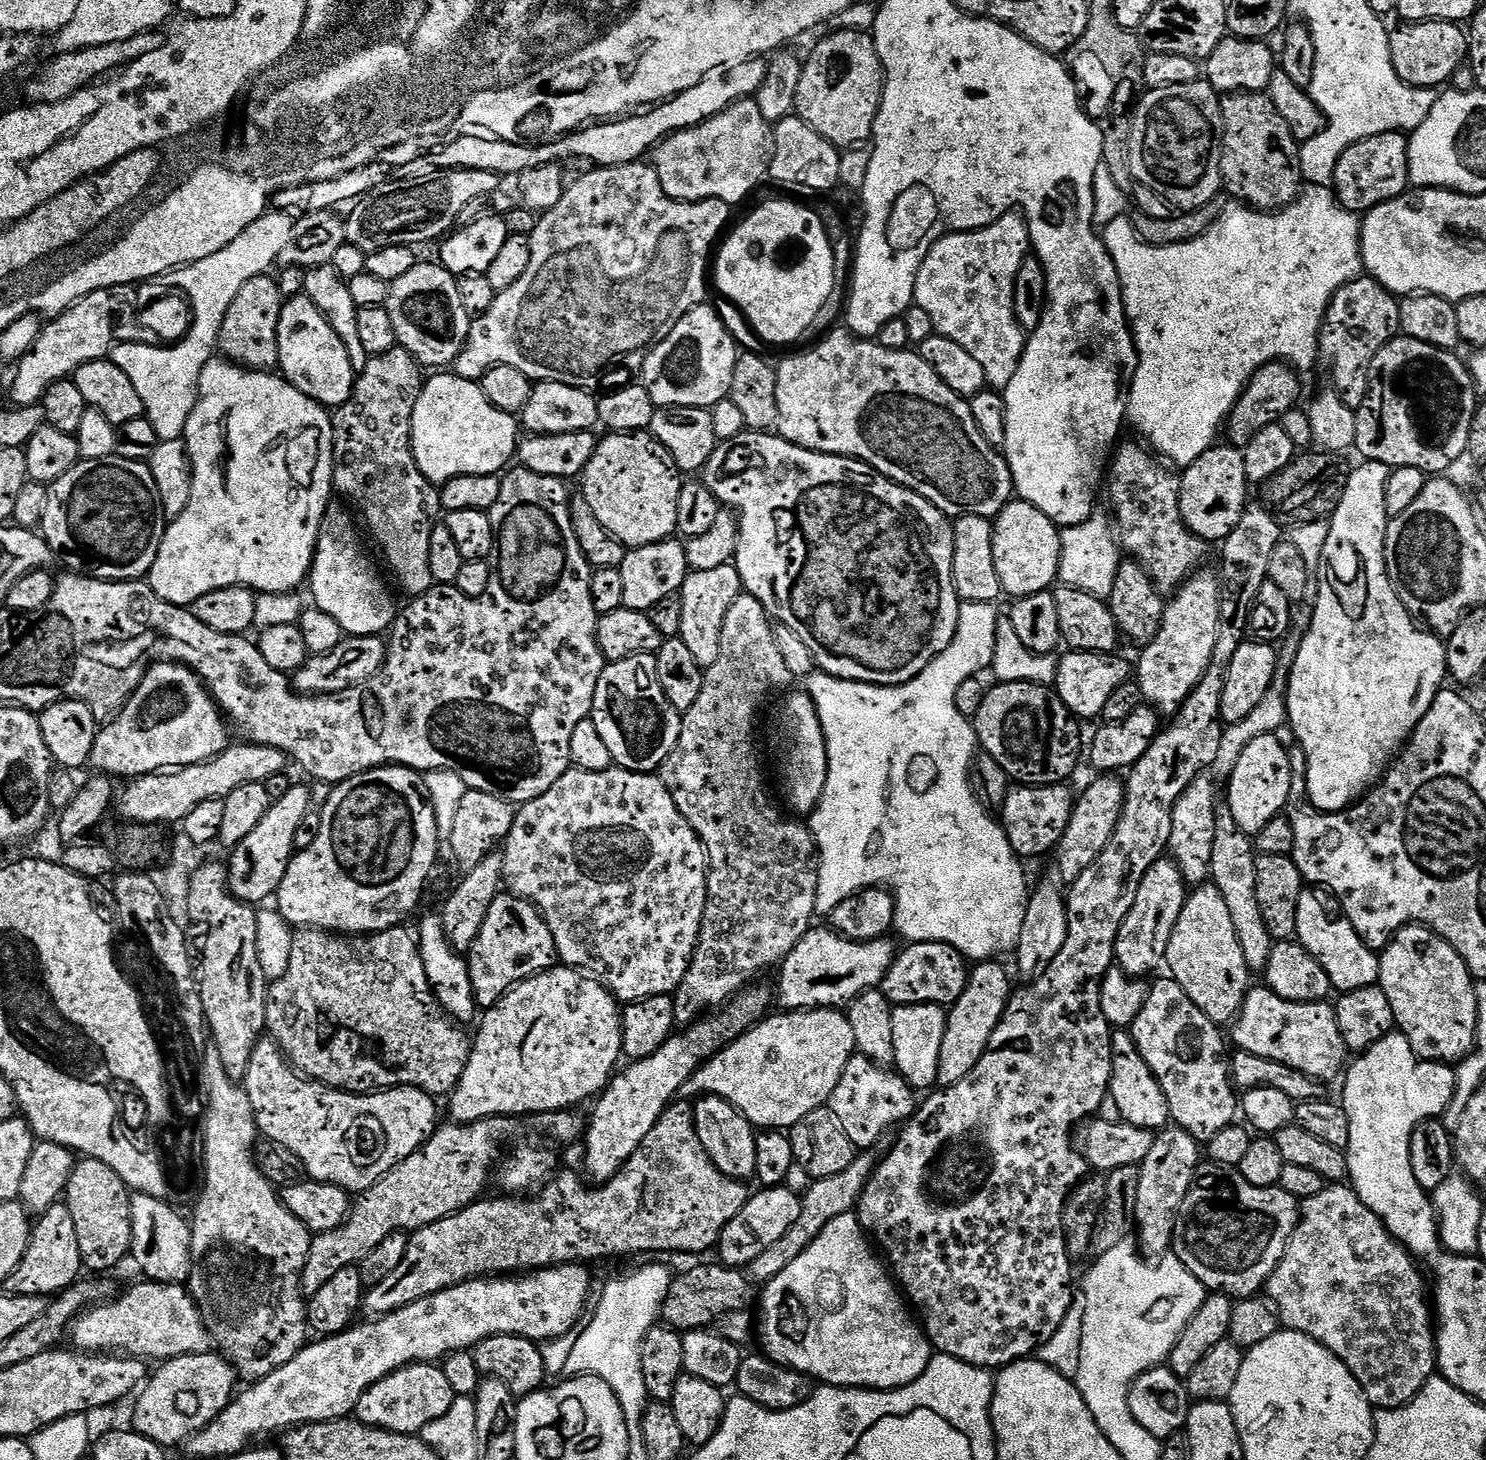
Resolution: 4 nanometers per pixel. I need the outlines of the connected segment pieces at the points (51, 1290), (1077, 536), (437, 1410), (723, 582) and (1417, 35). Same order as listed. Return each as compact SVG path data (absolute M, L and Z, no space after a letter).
M61 1202L50 1210L46 1210L35 1221L26 1254L18 1270L10 1274L6 1288L14 1296L52 1298L63 1292L65 1288L72 1287L81 1279L81 1276L78 1230L74 1228L74 1218L70 1214L67 1203Z
M1093 514L1086 522L1063 529L1060 534L1059 583L1101 598L1107 598L1110 590L1114 590L1114 578L1118 574L1122 559L1122 548L1118 543L1117 533L1109 517L1105 516Z
M408 1364L382 1378L362 1398L358 1398L355 1419L371 1428L381 1428L394 1434L414 1436L430 1422L442 1418L456 1401L457 1395L447 1382L443 1370L436 1364Z
M735 563L718 566L715 570L689 571L684 585L679 590L682 602L682 630L678 639L686 642L686 647L694 653L698 666L708 669L718 662L718 654L722 650L722 626L726 622L726 610L734 606L734 602L742 594L740 571Z
M1418 20L1415 22L1397 23L1397 28L1391 29L1388 41L1390 42L1390 58L1394 62L1394 70L1404 84L1415 88L1439 89L1453 79L1461 68L1465 67L1470 56L1470 40L1465 29L1459 24L1442 22L1441 20Z

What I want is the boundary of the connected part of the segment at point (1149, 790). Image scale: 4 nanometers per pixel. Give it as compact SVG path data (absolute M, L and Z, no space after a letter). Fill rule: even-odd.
M1257 502L1255 504L1253 503L1244 509L1238 526L1234 526L1234 530L1230 530L1228 537L1222 541L1221 548L1224 549L1220 552L1220 568L1218 567L1220 578L1218 642L1214 645L1214 658L1210 662L1202 682L1180 704L1176 715L1167 721L1166 726L1161 727L1159 734L1156 735L1150 746L1150 750L1146 750L1146 754L1142 754L1142 758L1138 758L1138 762L1127 773L1124 809L1120 812L1120 822L1116 827L1116 833L1112 835L1110 842L1102 850L1102 854L1098 854L1094 863L1086 866L1086 870L1082 870L1079 878L1067 889L1068 933L1058 958L1054 958L1054 962L1050 962L1050 966L1037 980L1024 986L1028 988L1017 987L1013 991L1004 1016L994 1030L988 1043L988 1049L982 1054L978 1066L974 1066L974 1070L970 1070L970 1074L966 1074L966 1078L962 1078L962 1082L958 1082L952 1088L940 1088L933 1091L931 1093L933 1096L925 1104L923 1101L917 1107L912 1119L903 1125L902 1131L904 1133L897 1138L896 1145L888 1152L888 1157L885 1160L883 1157L877 1163L876 1171L872 1173L872 1177L868 1180L868 1184L860 1196L858 1205L860 1224L878 1245L879 1251L886 1257L903 1295L910 1301L911 1307L915 1309L918 1316L918 1311L920 1311L921 1317L919 1316L919 1319L922 1321L922 1331L928 1335L933 1349L939 1355L958 1358L975 1368L999 1370L1016 1360L1022 1360L1039 1353L1041 1346L1050 1342L1050 1338L1054 1338L1058 1326L1062 1326L1074 1299L1074 1291L1072 1292L1074 1260L1068 1256L1067 1242L1064 1237L1064 1208L1081 1181L1089 1175L1090 1167L1088 1161L1084 1159L1084 1153L1074 1143L1072 1127L1075 1124L1081 1123L1080 1125L1083 1125L1085 1122L1091 1121L1099 1113L1104 1100L1110 1096L1112 1087L1114 1028L1109 1024L1106 1014L1103 1013L1100 993L1103 990L1104 979L1108 972L1114 968L1116 939L1122 930L1122 922L1126 922L1126 914L1130 914L1130 906L1134 906L1134 898L1138 898L1138 886L1142 886L1142 878L1146 878L1146 870L1150 870L1150 866L1154 866L1154 862L1161 859L1168 848L1172 833L1172 815L1178 798L1182 798L1182 794L1186 790L1186 786L1190 786L1190 782L1205 775L1209 771L1208 767L1222 755L1221 741L1225 725L1220 719L1220 711L1222 710L1222 689L1226 686L1226 673L1230 670L1230 662L1234 659L1234 653L1237 652L1238 646L1242 646L1249 635L1250 610L1258 598L1258 590L1262 590L1262 586L1268 581L1270 554L1274 554L1274 546L1278 546L1282 539L1282 533L1280 533L1282 524L1278 517L1263 503Z

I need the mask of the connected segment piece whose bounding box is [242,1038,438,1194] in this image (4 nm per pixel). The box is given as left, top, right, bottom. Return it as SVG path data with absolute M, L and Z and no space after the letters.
M262 1038L254 1046L250 1066L242 1081L244 1093L250 1098L259 1135L267 1143L276 1144L292 1155L307 1179L345 1188L350 1194L363 1194L374 1187L390 1170L394 1170L410 1154L414 1154L432 1137L438 1127L437 1101L417 1088L386 1088L367 1094L341 1092L328 1084L309 1080L288 1063L288 1057L271 1038Z

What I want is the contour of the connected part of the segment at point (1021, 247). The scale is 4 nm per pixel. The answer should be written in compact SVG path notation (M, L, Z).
M1013 210L993 224L972 232L949 232L928 251L916 275L915 307L930 314L930 322L934 322L939 335L958 342L962 350L968 351L982 365L987 387L992 390L1007 388L1024 353L1026 332L1014 314L1014 286L1018 270L1022 270L1022 262L1029 254L1028 223L1019 211Z

